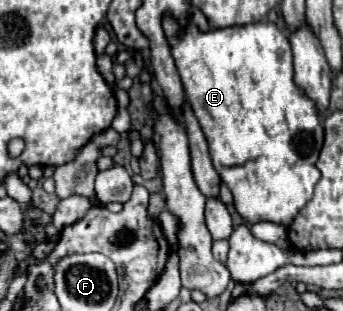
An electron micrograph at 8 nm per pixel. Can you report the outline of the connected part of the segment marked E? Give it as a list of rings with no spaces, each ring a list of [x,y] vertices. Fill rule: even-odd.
[[[164,16],[164,32],[184,84],[186,102],[208,140],[216,172],[234,196],[236,212],[246,224],[274,222],[290,226],[298,212],[310,202],[312,190],[320,180],[316,160],[324,140],[324,128],[320,124],[316,104],[306,98],[292,80],[290,42],[272,22],[232,26],[204,34],[196,24],[188,24],[188,28],[182,30],[172,16]]]

